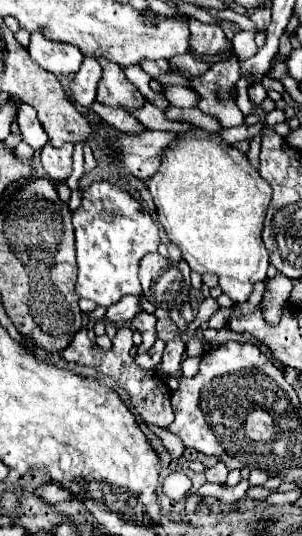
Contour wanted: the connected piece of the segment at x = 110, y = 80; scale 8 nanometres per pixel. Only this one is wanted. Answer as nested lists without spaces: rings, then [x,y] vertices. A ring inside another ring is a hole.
[[[98,60],[102,64],[102,80],[98,82],[96,100],[104,106],[128,106],[140,108],[146,98],[132,86],[132,82],[124,76],[118,64],[110,64],[110,60]]]

